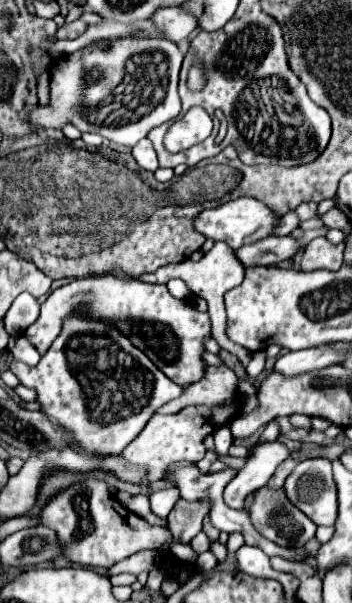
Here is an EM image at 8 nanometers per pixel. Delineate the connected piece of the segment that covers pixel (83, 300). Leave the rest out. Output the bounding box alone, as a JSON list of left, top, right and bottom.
[26,275,212,387]

